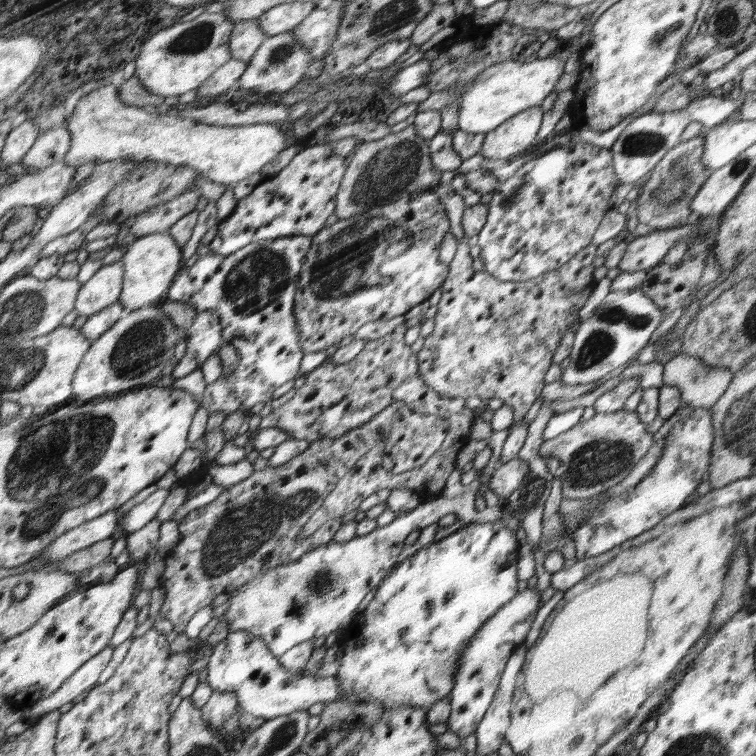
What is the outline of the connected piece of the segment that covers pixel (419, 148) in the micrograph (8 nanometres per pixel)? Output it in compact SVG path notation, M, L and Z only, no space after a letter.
M414 125L381 140L364 141L354 152L339 184L334 214L342 220L394 202L411 192L431 190L440 181L442 171L432 164L428 148L428 140L418 136Z

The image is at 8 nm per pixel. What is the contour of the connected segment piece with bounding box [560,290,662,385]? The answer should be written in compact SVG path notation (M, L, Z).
M641 291L610 292L594 310L592 318L579 323L575 330L573 347L569 352L571 361L560 380L565 385L597 381L640 352L650 342L650 336L660 322L659 308Z

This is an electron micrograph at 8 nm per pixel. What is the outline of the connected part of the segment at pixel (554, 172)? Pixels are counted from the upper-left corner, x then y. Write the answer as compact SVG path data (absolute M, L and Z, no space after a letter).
M585 142L550 150L526 161L522 167L493 190L488 218L478 232L483 270L502 282L526 282L564 266L592 242L596 228L608 212L610 196L618 186L613 152Z

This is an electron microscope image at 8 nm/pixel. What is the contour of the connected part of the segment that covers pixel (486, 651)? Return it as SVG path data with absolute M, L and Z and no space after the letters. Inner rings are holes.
M536 587L527 588L514 595L508 604L499 608L498 612L478 629L477 634L467 644L467 650L459 656L459 670L453 676L455 687L448 696L451 711L447 723L449 730L455 732L461 740L476 732L478 723L489 710L490 703L496 698L500 676L505 672L504 666L508 666L506 664L509 662L508 658L512 657L512 652L524 642L538 608L540 608L540 594Z

